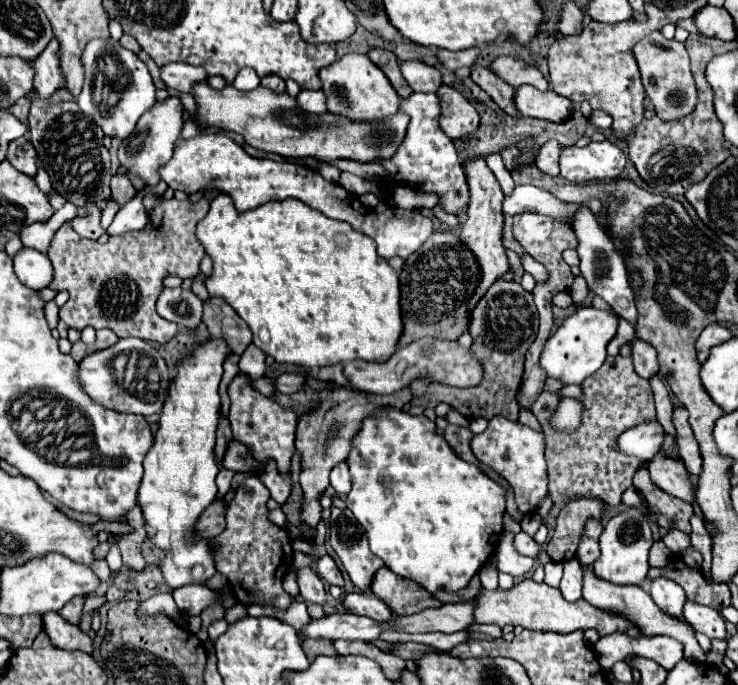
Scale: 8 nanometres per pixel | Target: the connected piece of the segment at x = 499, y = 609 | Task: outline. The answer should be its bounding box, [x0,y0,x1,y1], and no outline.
[474,578,640,638]

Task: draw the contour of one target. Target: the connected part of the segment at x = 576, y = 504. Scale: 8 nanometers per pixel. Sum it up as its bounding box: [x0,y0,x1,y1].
[546,498,606,562]

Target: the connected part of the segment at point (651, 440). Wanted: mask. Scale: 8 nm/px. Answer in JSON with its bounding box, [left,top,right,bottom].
[616,422,664,462]

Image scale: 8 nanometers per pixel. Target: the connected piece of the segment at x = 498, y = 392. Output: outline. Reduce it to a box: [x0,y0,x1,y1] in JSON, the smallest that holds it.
[412,278,538,420]

